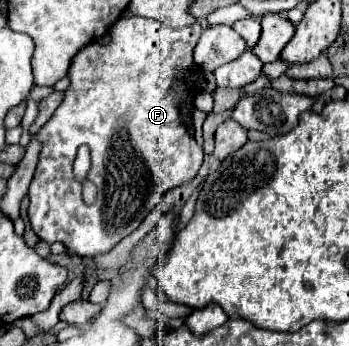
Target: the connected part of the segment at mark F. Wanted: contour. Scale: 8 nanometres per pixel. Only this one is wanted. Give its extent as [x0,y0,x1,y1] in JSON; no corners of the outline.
[28,18,202,258]

